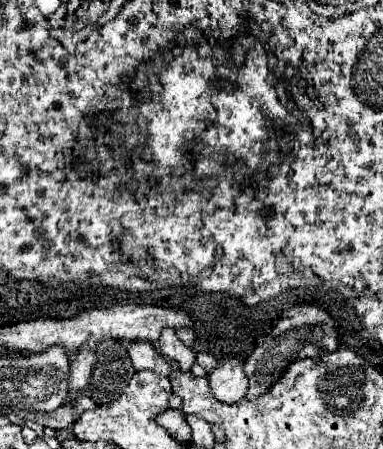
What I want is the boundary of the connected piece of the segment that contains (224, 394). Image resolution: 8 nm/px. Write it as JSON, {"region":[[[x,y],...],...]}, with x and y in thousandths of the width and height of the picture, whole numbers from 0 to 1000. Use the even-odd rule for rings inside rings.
{"region":[[[619,795],[577,800],[572,813],[546,835],[556,880],[582,898],[614,898],[645,880],[645,835],[634,826],[634,804]]]}

